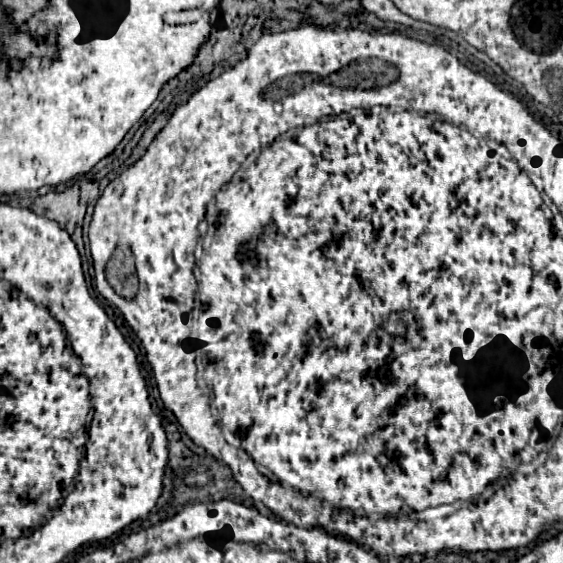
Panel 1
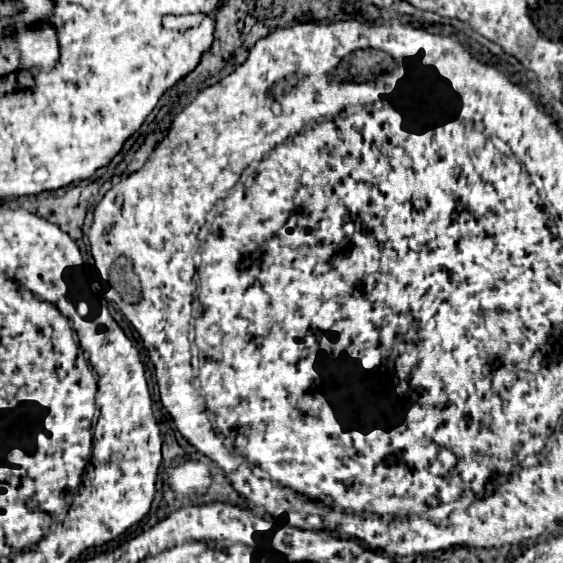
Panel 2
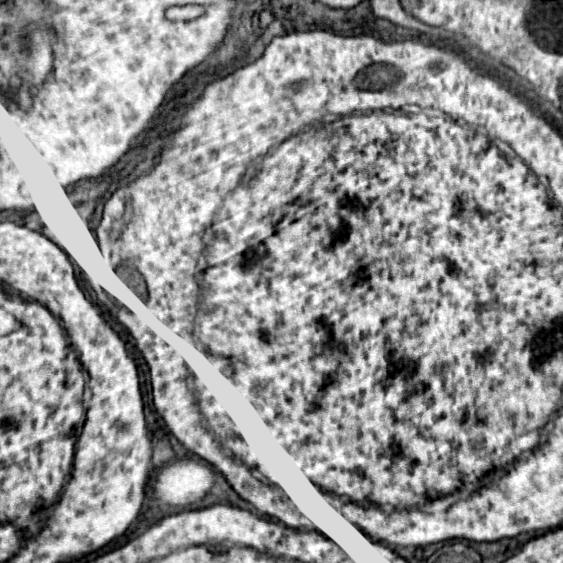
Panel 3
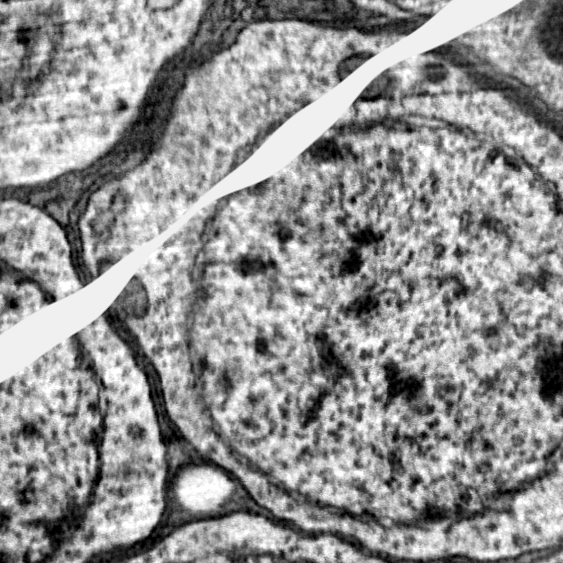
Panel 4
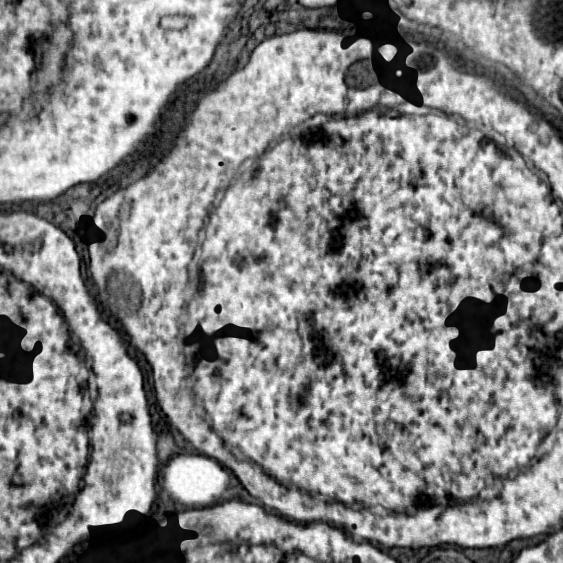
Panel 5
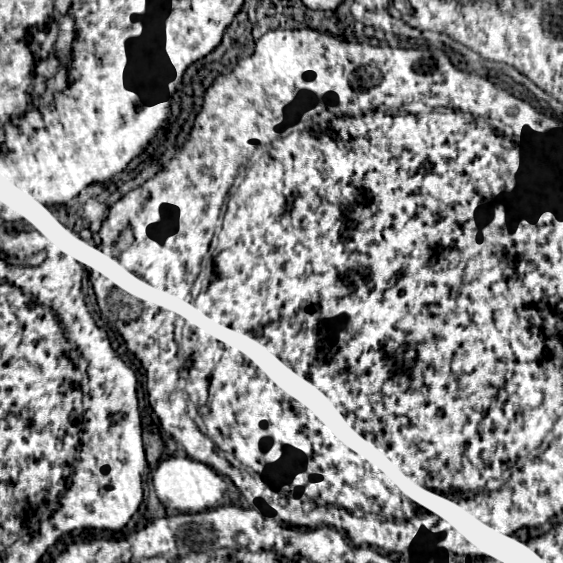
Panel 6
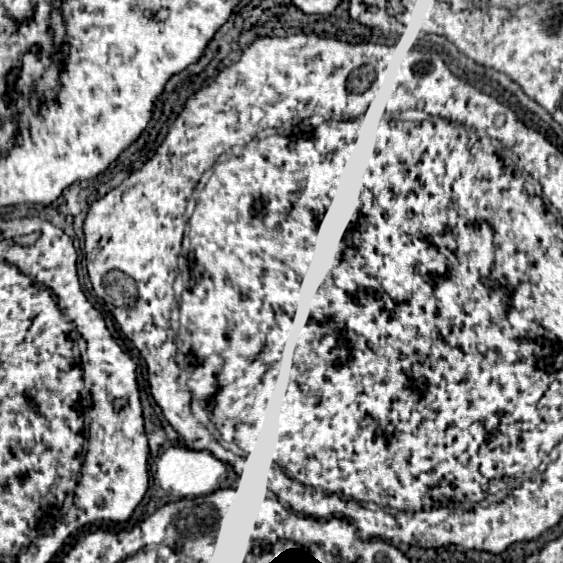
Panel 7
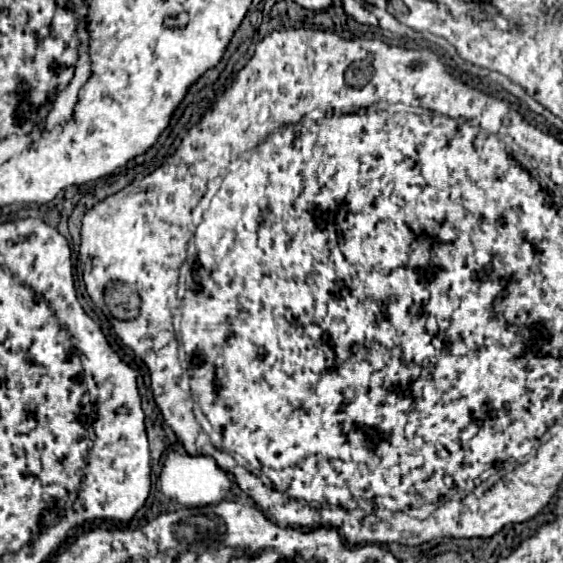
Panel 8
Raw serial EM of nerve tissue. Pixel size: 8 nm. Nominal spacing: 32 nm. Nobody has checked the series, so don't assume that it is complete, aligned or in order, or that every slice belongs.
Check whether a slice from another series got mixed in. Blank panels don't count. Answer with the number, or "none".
none

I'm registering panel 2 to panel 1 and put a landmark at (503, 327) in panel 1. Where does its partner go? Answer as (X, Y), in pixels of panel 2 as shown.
(506, 320)

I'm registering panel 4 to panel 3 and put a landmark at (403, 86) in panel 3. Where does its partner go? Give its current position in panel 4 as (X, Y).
(400, 92)

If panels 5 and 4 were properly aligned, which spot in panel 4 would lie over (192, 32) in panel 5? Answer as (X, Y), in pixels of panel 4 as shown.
(177, 11)

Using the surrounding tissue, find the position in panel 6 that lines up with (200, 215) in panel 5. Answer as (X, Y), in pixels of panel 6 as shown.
(219, 204)

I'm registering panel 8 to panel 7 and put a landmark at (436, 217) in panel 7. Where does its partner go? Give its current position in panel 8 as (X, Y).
(434, 207)

